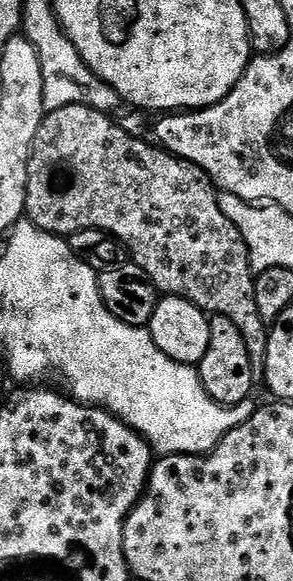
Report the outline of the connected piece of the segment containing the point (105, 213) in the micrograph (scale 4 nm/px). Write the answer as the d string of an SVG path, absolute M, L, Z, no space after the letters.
M69 105L68 107L51 109L47 112L42 119L38 138L34 140L34 151L30 155L30 178L26 184L25 216L36 227L40 227L49 233L57 233L63 239L69 238L71 233L79 233L89 229L99 229L105 233L111 233L112 236L118 238L130 250L133 264L139 265L150 276L152 283L158 288L159 294L183 297L196 307L200 307L202 312L207 315L232 319L232 323L236 323L240 335L244 335L244 343L248 343L248 355L254 360L255 366L265 366L270 329L268 328L268 323L264 319L260 319L260 311L256 307L256 287L254 286L256 274L254 268L250 266L248 247L244 243L240 231L236 231L232 219L228 219L228 215L224 215L224 211L220 211L220 203L218 202L219 190L214 182L211 181L209 175L200 167L196 167L187 161L182 161L178 157L173 157L173 155L167 153L165 149L157 144L151 143L149 145L148 142L141 141L138 137L133 137L128 130L121 129L114 120L113 116L96 111L92 107L84 107L83 105Z

